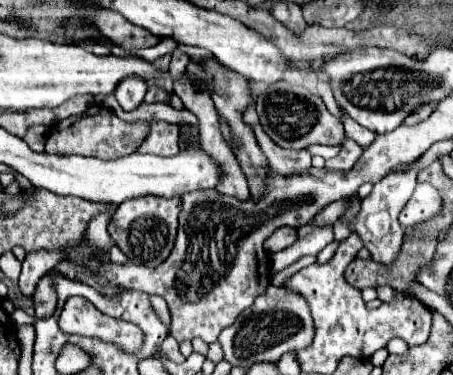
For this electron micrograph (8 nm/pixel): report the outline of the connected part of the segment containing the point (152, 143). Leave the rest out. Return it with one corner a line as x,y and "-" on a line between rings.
150,121
150,135
144,145
138,149
140,153
156,153
156,155
174,155
176,147
176,125
164,121

